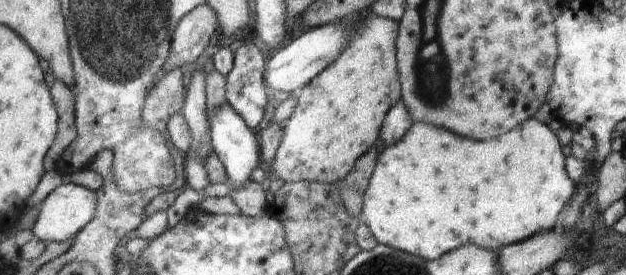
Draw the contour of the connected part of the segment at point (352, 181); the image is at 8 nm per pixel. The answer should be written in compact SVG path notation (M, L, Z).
M373 145L355 161L353 170L336 184L350 215L360 216L362 212L364 194L380 153L379 146Z

